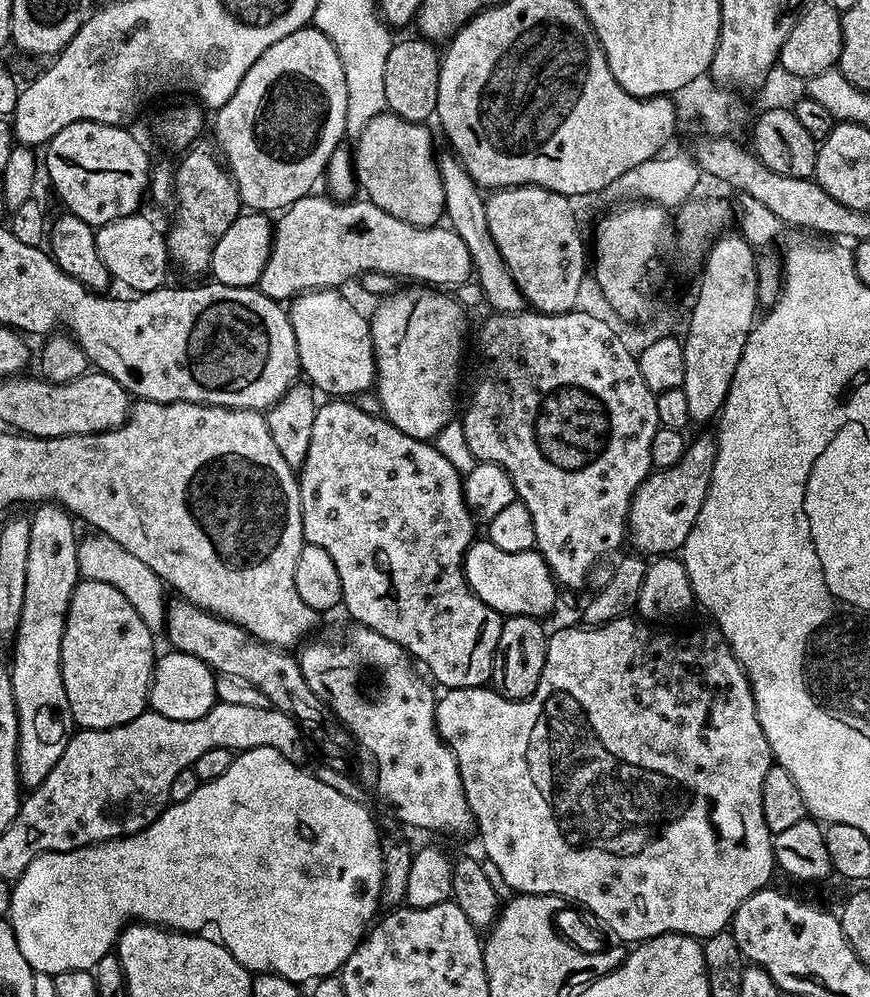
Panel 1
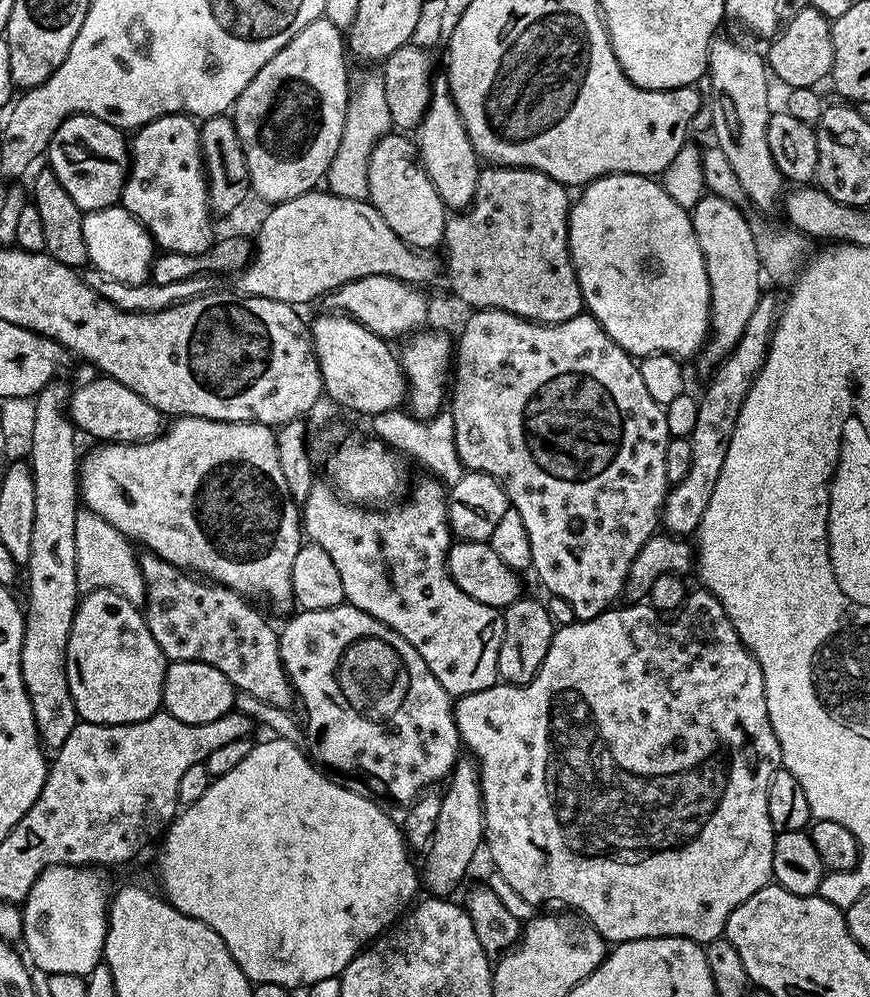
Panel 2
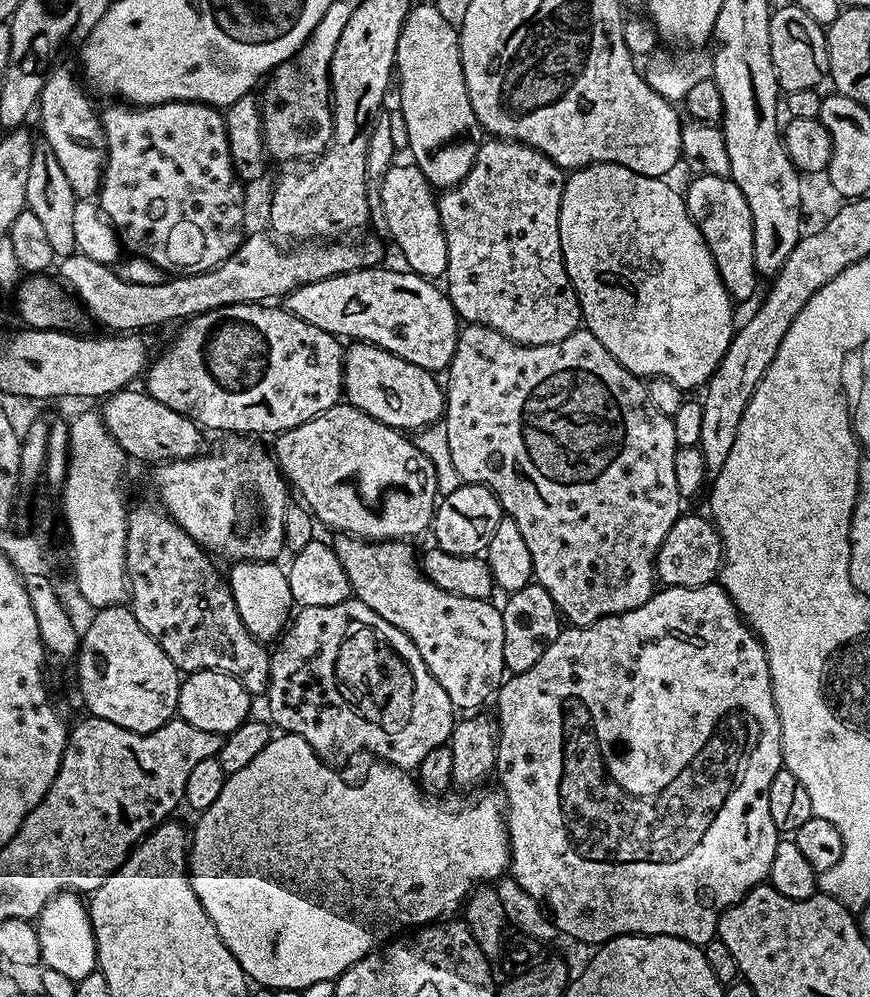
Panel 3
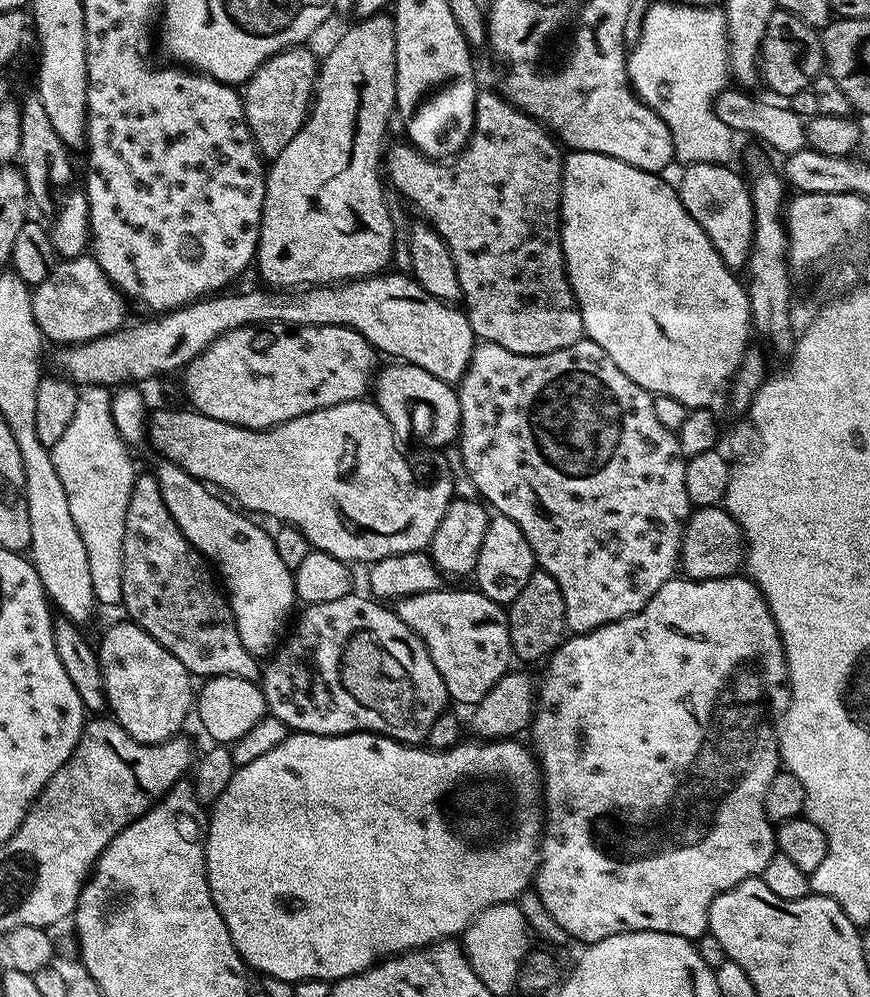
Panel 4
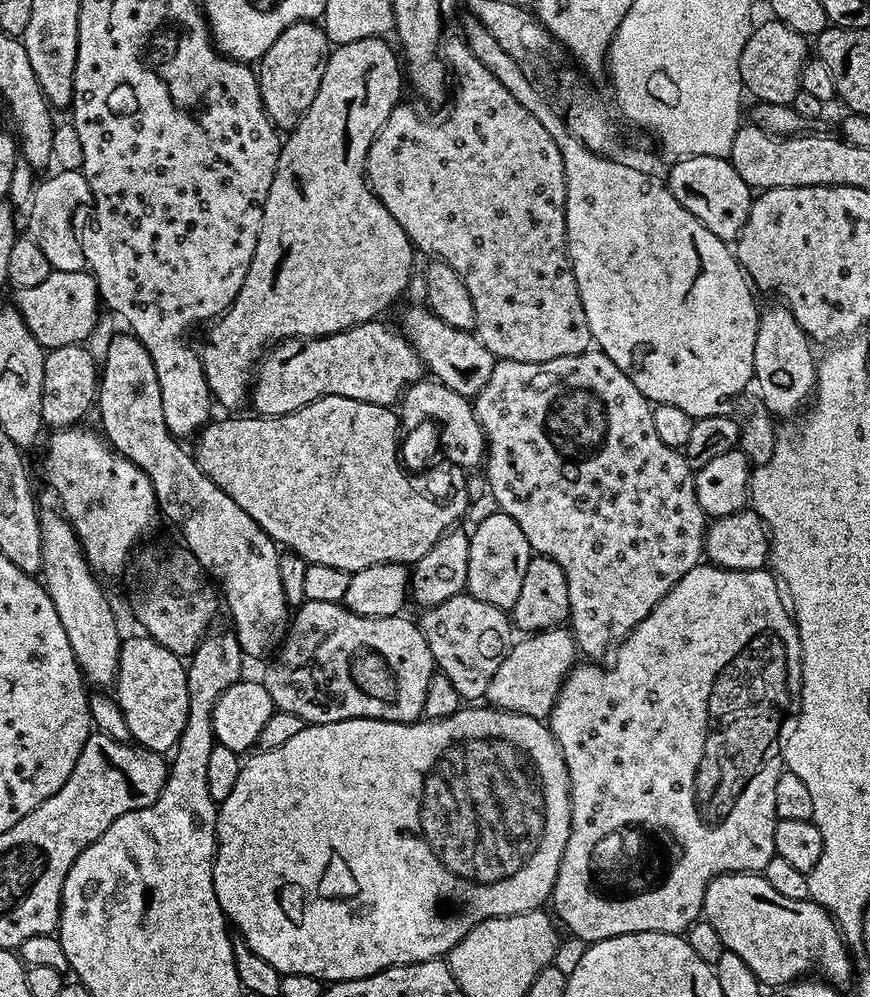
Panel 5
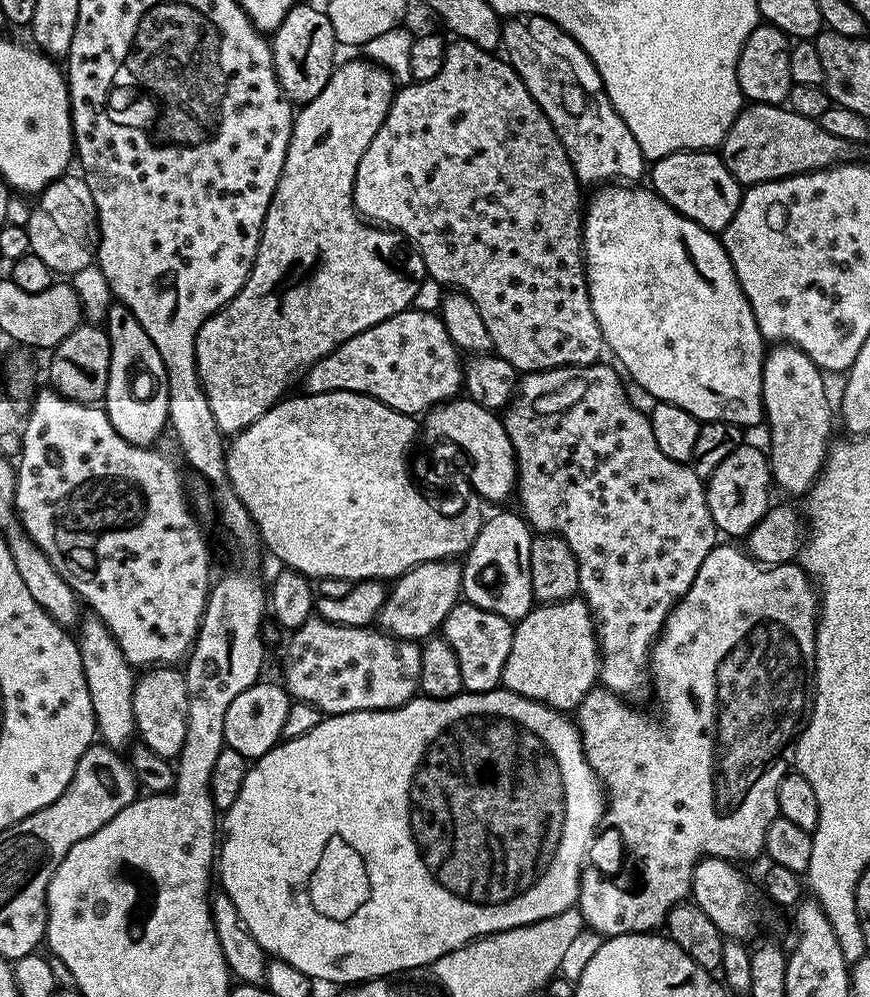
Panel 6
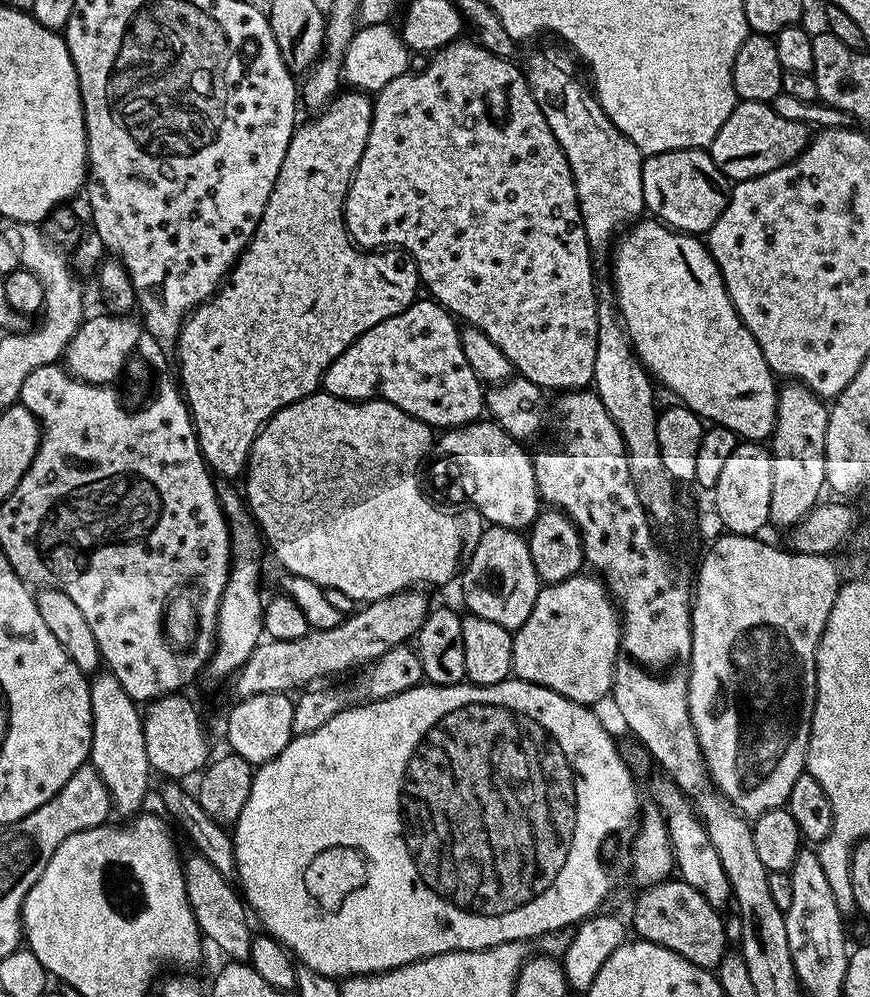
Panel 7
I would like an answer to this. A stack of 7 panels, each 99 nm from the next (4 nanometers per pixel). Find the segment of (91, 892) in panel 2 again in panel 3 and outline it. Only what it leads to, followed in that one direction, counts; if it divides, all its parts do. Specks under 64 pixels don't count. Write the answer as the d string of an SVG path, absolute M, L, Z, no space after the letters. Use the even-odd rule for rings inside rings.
M60 892L50 902L34 921L41 947L40 959L43 967L58 970L66 974L66 978L78 981L86 978L86 974L97 971L96 939L92 933L92 923L88 917L85 901L75 892Z

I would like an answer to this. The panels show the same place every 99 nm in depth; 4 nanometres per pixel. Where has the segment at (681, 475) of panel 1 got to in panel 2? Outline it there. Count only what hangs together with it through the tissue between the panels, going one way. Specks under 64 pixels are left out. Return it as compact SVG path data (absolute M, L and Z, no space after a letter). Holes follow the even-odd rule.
M768 294L761 295L758 306L754 306L750 323L746 325L746 330L742 330L742 338L738 338L728 357L716 365L708 389L704 396L699 397L698 419L694 421L690 437L694 450L694 458L690 458L690 470L686 473L686 478L682 478L682 482L669 487L668 496L664 500L662 524L671 535L688 538L691 537L691 532L693 535L699 529L702 514L706 514L706 506L710 506L710 498L714 495L718 474L722 474L722 462L726 462L726 450L730 450L730 438L734 438L734 426L738 426L742 402L746 402L752 380L766 362L772 332L776 328L781 308L779 299L776 301Z

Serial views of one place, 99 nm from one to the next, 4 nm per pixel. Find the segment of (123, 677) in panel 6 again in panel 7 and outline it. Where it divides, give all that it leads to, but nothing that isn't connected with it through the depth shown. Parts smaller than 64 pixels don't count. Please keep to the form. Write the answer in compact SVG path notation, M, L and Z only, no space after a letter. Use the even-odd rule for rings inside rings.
M104 670L93 675L88 689L92 707L90 764L102 778L110 794L115 815L131 818L143 809L140 807L148 796L150 769L144 737L144 717L137 701L132 700L126 690L122 690L122 682L118 682L118 678L109 671Z

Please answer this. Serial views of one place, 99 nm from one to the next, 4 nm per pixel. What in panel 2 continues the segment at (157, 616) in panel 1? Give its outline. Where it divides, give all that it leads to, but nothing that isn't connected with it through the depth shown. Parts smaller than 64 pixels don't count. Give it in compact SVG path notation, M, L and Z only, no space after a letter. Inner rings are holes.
M87 510L76 513L74 522L74 542L76 543L76 573L81 593L87 594L99 588L109 588L134 605L144 603L144 579L140 573L137 553L132 553L133 545L110 522L98 514Z

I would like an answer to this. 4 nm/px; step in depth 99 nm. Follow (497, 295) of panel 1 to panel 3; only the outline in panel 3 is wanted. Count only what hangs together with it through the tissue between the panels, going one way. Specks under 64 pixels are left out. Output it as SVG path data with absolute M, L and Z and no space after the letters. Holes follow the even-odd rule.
M420 4L417 8L416 5L409 7L408 17L402 26L402 34L398 38L395 71L398 73L398 84L400 80L400 112L404 115L404 132L408 135L408 148L412 151L413 156L411 156L411 159L414 161L416 167L422 170L425 178L432 183L433 189L447 190L453 188L455 184L460 184L464 181L466 174L470 174L470 170L474 166L476 155L482 143L482 129L478 118L474 114L474 106L470 106L470 94L467 90L462 58L460 57L460 34L457 25L453 21L451 24L432 4Z

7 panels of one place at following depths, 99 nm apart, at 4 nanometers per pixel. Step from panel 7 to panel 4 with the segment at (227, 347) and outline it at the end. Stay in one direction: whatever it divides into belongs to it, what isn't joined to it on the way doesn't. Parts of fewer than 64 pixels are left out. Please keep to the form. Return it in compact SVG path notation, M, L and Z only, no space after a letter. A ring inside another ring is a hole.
M377 14L355 23L329 50L328 57L323 57L308 118L266 172L255 263L260 264L260 276L268 283L265 285L280 290L375 276L387 269L384 267L392 256L396 228L392 225L391 210L384 205L382 153L386 148L383 140L388 119L394 116L396 107L396 22L391 15Z

